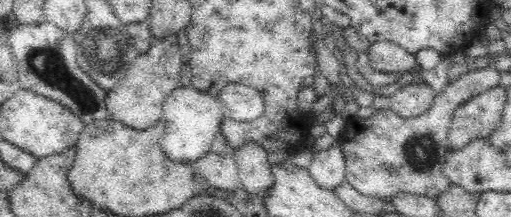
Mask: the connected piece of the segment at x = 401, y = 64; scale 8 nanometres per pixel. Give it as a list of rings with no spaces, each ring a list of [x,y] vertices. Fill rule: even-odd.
[[[390,41],[372,43],[366,52],[370,64],[378,72],[391,74],[410,71],[417,64],[414,54]]]

